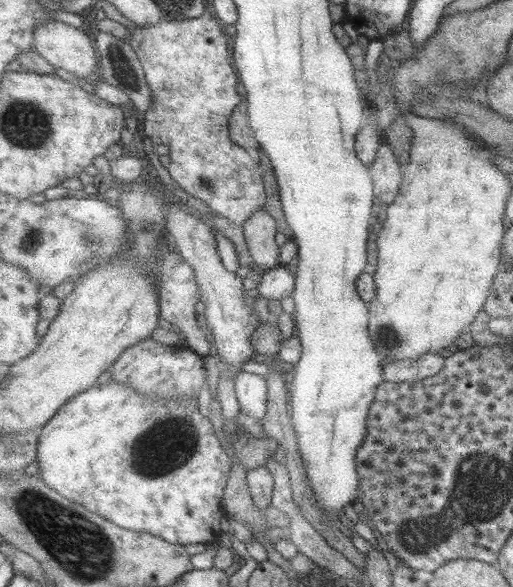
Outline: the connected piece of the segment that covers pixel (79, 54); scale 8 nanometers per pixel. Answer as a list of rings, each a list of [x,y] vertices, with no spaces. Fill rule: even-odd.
[[[59,20],[49,21],[39,25],[35,33],[36,48],[49,62],[56,67],[63,68],[75,76],[100,79],[101,62],[97,60],[96,36],[88,29],[72,26]]]

